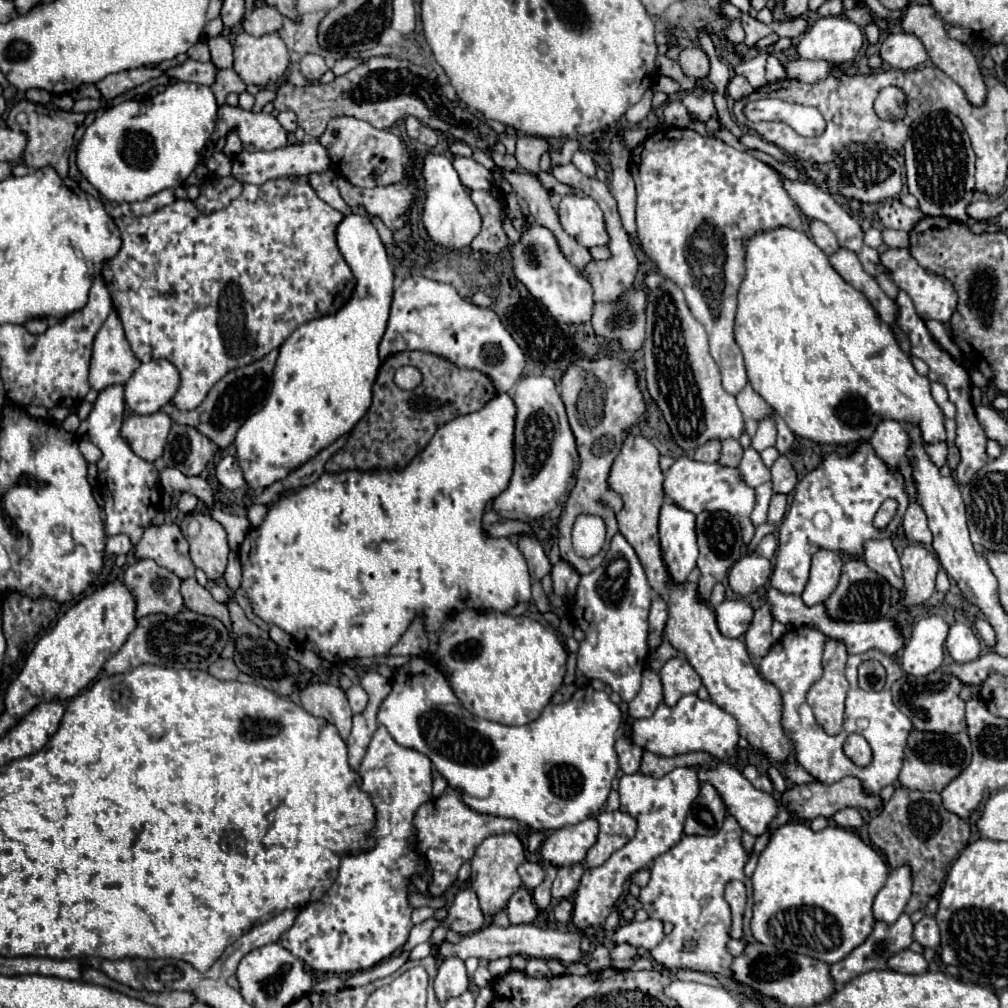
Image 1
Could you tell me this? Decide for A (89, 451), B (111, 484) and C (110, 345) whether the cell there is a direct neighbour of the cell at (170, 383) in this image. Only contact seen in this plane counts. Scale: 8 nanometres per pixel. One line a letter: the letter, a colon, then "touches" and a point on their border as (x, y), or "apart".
A: apart
B: touches (123, 398)
C: touches (132, 373)

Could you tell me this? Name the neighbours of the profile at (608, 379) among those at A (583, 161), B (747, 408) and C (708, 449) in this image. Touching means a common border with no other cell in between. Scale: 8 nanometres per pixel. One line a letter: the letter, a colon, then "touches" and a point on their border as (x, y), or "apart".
A: apart
B: apart
C: apart

